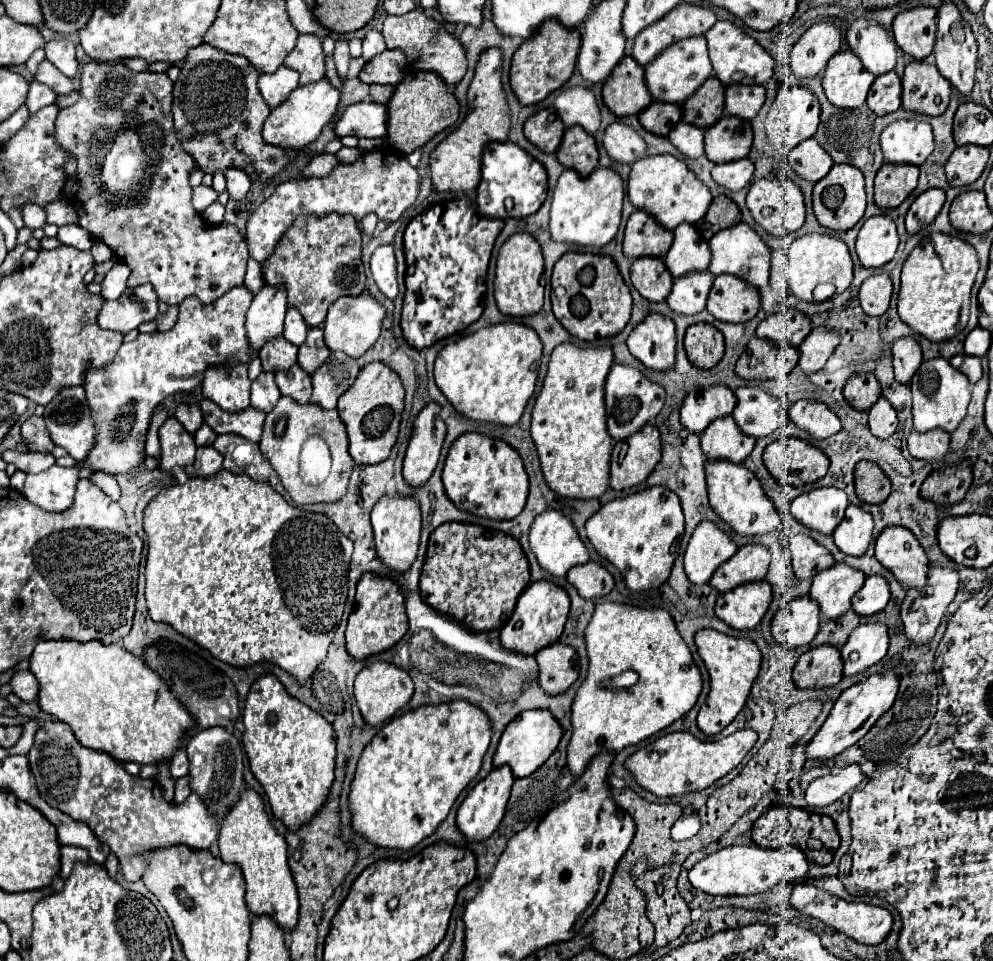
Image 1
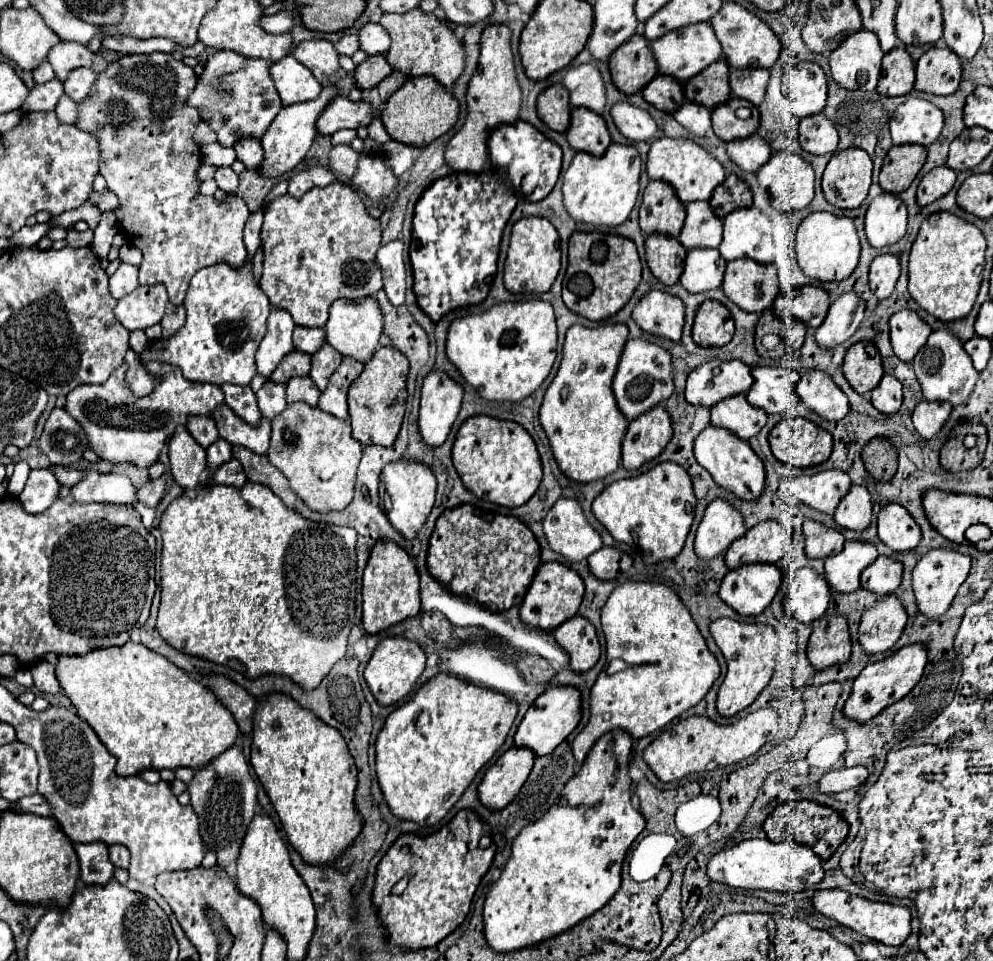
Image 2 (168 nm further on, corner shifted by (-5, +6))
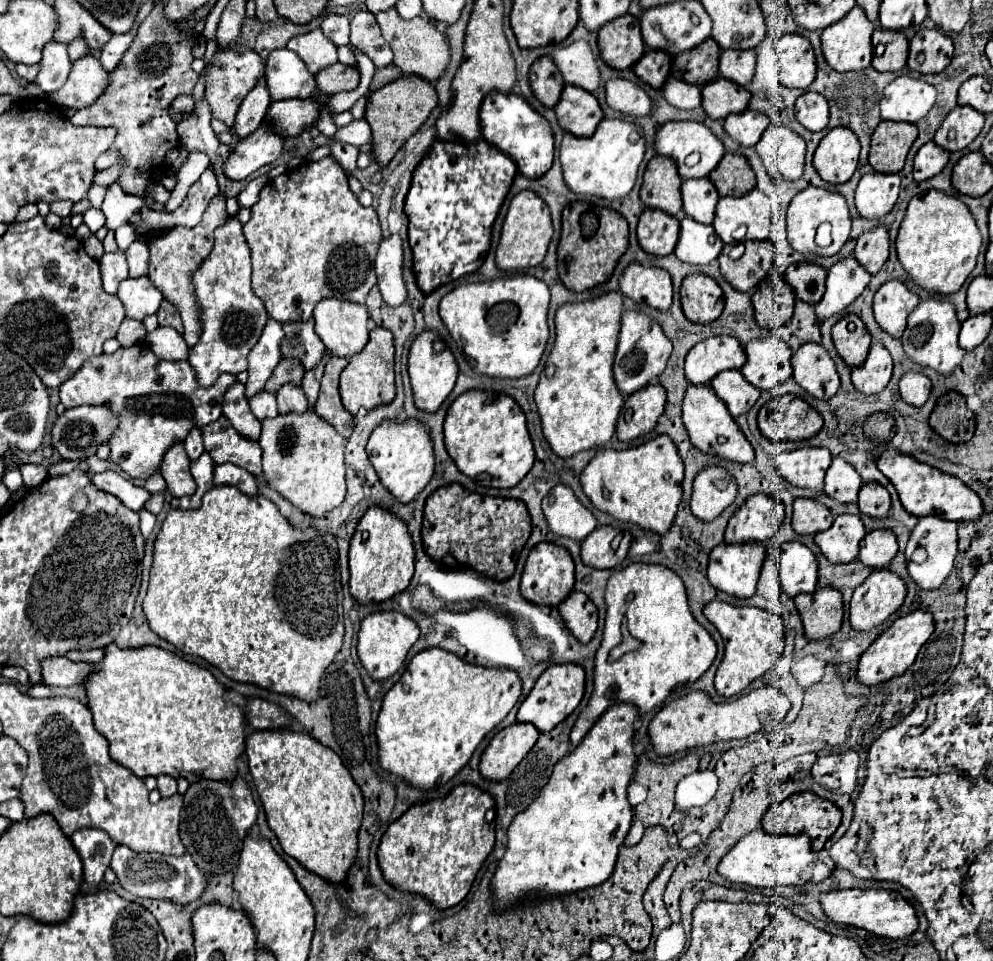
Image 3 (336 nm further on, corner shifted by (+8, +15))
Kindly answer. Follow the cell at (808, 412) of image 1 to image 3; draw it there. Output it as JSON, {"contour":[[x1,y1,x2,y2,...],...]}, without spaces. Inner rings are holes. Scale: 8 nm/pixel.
{"contour":[[804,343,790,359,794,381,812,397,830,401,840,389,836,367,822,345]]}

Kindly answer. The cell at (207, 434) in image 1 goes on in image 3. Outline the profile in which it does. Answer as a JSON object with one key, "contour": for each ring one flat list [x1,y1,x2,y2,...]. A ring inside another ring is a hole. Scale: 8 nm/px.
{"contour":[[206,451,196,461,190,463,190,473,192,473,192,477,194,477,196,485,198,485,194,495,190,497,190,507,192,509,200,507,202,495,212,487,212,469,214,469,214,461,212,461,212,457,208,457]]}

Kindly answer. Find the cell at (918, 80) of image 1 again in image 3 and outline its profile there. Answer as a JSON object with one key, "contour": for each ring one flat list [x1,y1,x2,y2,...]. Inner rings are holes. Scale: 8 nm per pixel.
{"contour":[[920,29,910,41,910,55,908,55,908,69,922,73,922,75,936,75,942,73,952,61,954,45,952,39,946,37,940,29],[924,51,926,59,922,65,914,61,916,53]]}

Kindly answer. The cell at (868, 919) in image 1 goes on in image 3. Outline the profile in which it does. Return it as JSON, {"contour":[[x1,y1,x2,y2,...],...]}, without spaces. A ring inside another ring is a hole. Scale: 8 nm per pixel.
{"contour":[[836,889,820,895,820,905,828,919,844,925,854,925,866,929,878,937,888,939,904,939,916,931,918,921,912,905,896,891,886,889]]}

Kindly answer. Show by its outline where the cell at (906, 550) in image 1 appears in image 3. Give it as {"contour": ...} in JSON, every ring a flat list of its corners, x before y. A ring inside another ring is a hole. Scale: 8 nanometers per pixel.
{"contour":[[876,481,864,483,858,495,858,507,862,515,874,519,886,519,890,513,890,493]]}

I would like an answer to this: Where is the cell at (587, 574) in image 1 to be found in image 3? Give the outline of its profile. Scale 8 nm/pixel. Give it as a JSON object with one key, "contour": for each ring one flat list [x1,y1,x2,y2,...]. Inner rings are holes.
{"contour":[[596,527,592,535,582,541,582,561,594,569,612,569,622,563,622,557,616,559,616,551,610,547,612,539,618,535,614,527]]}

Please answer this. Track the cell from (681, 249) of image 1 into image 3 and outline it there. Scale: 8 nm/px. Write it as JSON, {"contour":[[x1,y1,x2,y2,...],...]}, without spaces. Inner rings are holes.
{"contour":[[706,177,682,183,682,213,698,223,710,225,714,221,714,207,718,199,716,187,708,183]]}

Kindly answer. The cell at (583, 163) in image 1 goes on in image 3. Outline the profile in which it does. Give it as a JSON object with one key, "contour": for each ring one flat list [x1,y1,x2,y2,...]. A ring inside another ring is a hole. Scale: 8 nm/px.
{"contour":[[566,87,554,107,560,127,576,137,592,137,602,121,602,109,596,97,584,89]]}

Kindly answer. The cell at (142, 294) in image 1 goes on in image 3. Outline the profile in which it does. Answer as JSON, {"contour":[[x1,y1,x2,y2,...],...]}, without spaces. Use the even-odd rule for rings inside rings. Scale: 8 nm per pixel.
{"contour":[[146,277,124,279,116,295,124,305,126,317,136,321,142,321,146,315,156,313,160,307,160,301,164,299,162,293,158,293]]}

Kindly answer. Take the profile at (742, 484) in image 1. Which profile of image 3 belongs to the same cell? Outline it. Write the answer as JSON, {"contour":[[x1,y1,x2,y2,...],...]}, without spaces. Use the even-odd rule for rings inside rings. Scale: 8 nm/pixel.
{"contour":[[688,385,686,395,684,395,682,421,688,431,690,443,696,449,700,449,702,453,712,455,712,457,720,457,726,461,734,461,734,463,752,463,754,461,752,445,746,441,744,433,740,431,740,427,736,425,736,421,732,419,732,415,724,407,724,403,720,403,720,399,710,391,710,385,702,385,702,387]]}

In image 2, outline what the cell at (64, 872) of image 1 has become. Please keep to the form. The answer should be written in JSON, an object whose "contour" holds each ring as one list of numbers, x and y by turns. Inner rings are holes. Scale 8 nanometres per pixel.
{"contour":[[103,842,91,844,75,844,75,852,81,864,81,880,83,884,99,884,105,886,113,878,115,866,109,860,109,846]]}

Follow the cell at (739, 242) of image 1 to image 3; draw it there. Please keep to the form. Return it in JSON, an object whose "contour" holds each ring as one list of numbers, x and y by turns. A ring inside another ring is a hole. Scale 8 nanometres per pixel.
{"contour":[[752,189,750,193,740,195,740,197,724,197,724,199,720,199,718,205,716,205,716,217,714,217,712,227,716,229,716,235,724,243,734,243,732,233,740,225,746,225,748,227,744,241,766,241,770,237,770,227,772,227,772,221,770,219,772,219,772,209,770,209,768,197,764,193]]}

